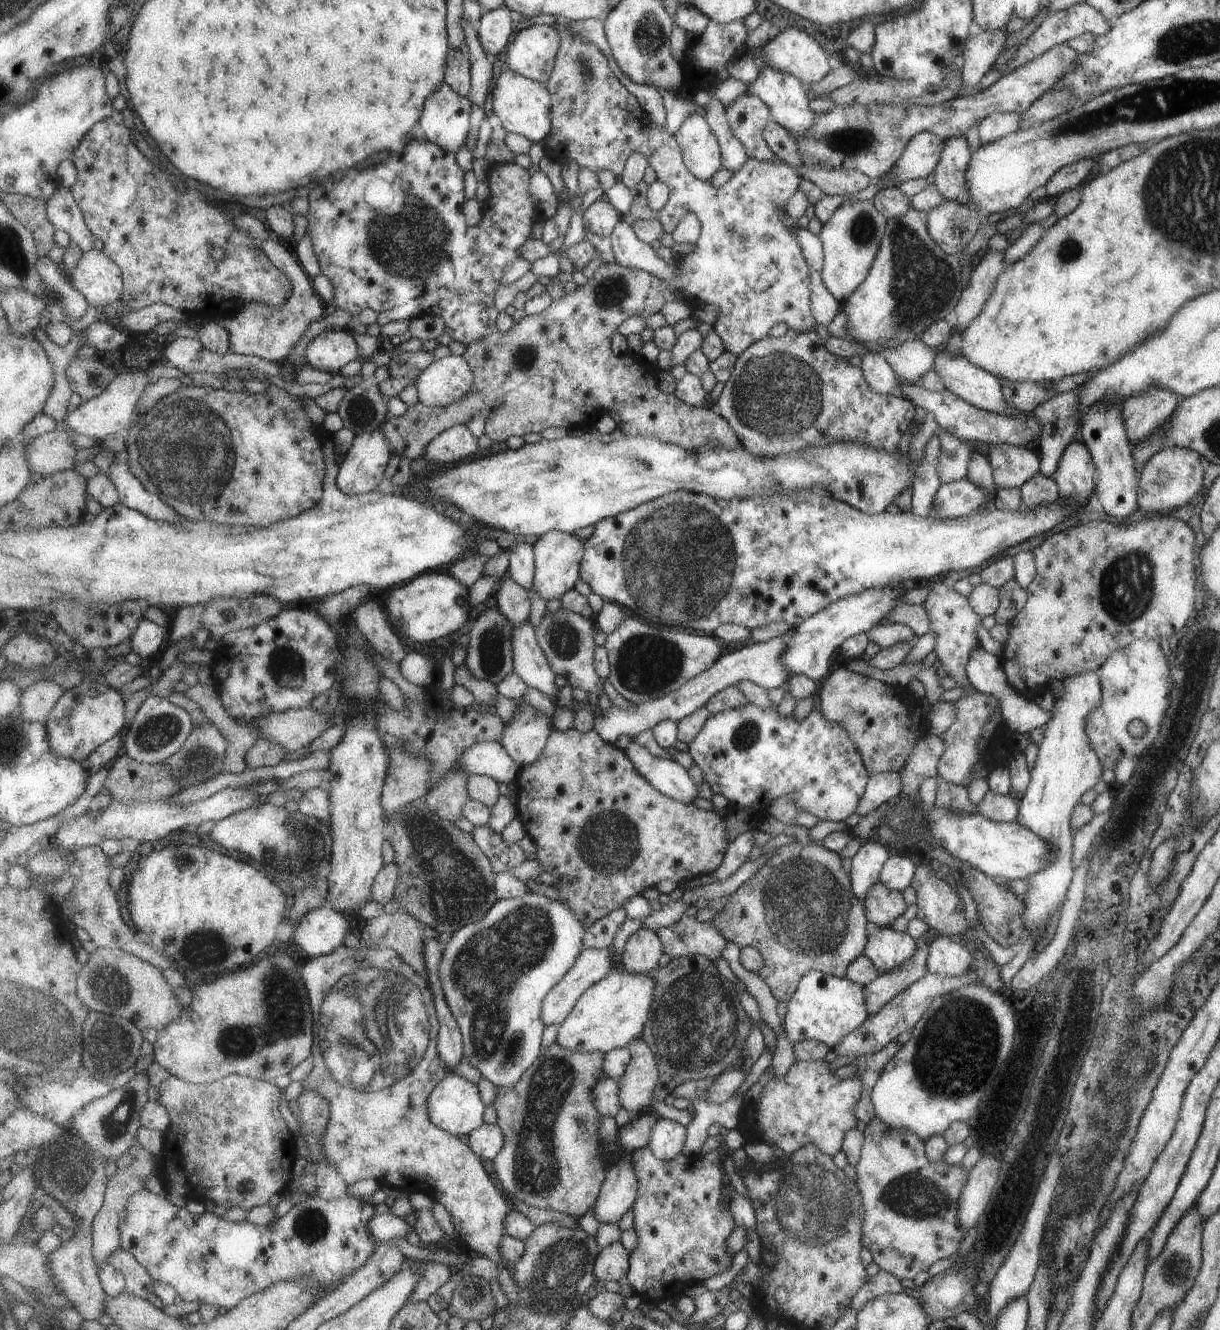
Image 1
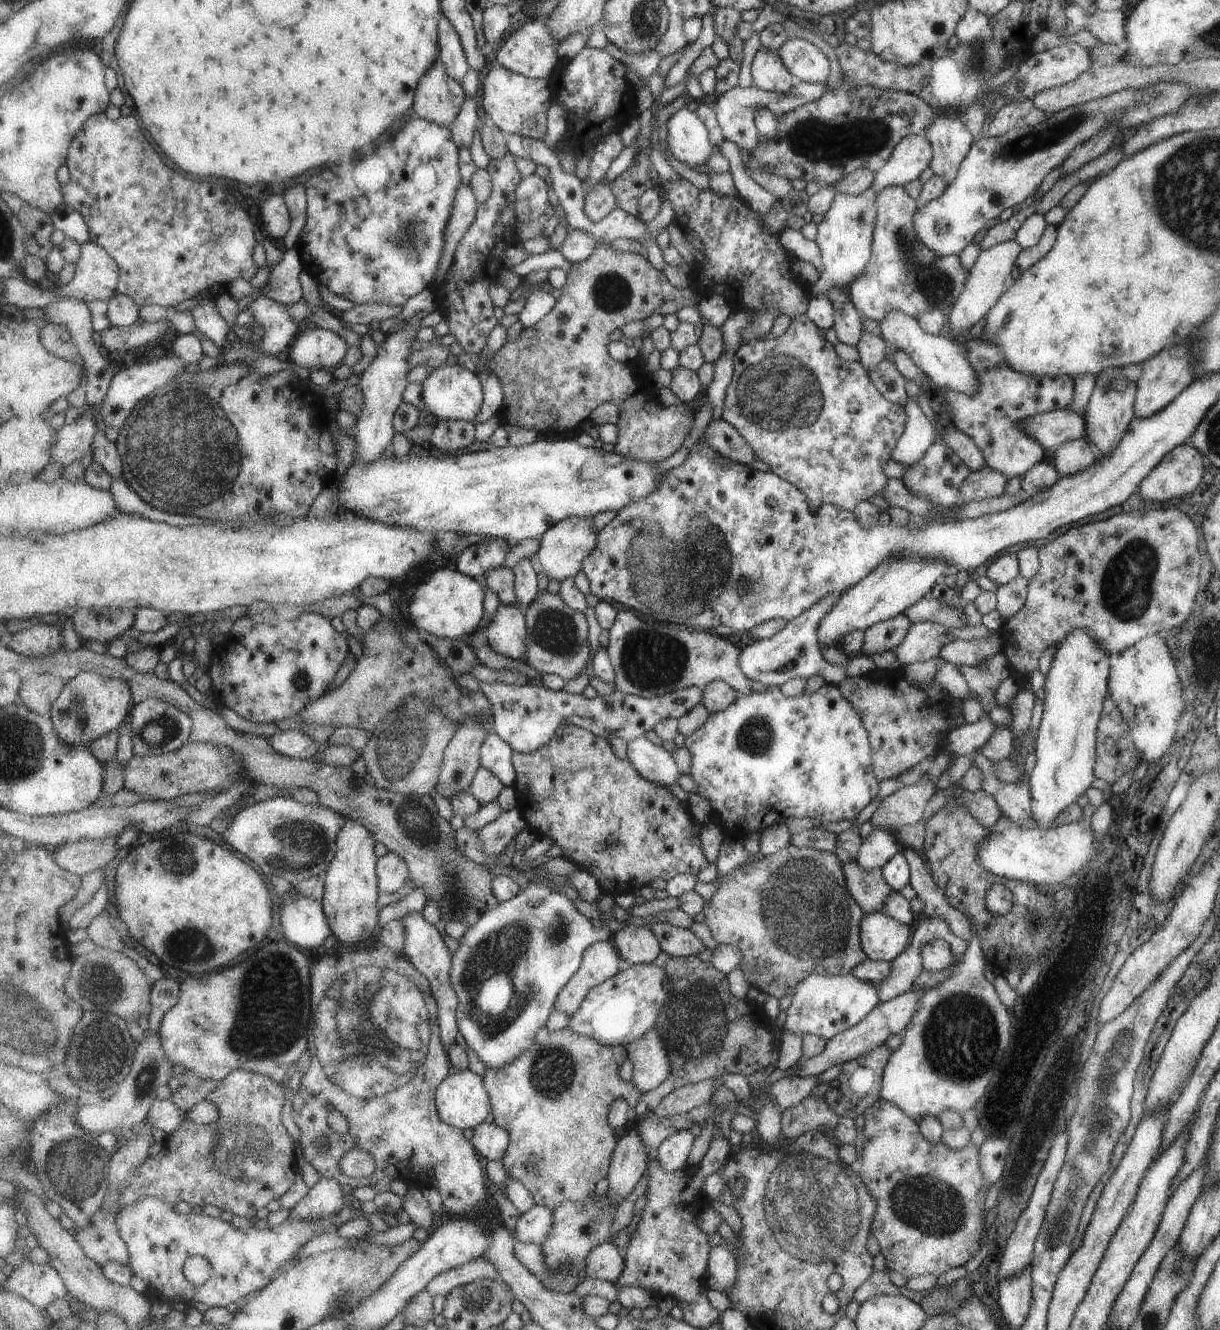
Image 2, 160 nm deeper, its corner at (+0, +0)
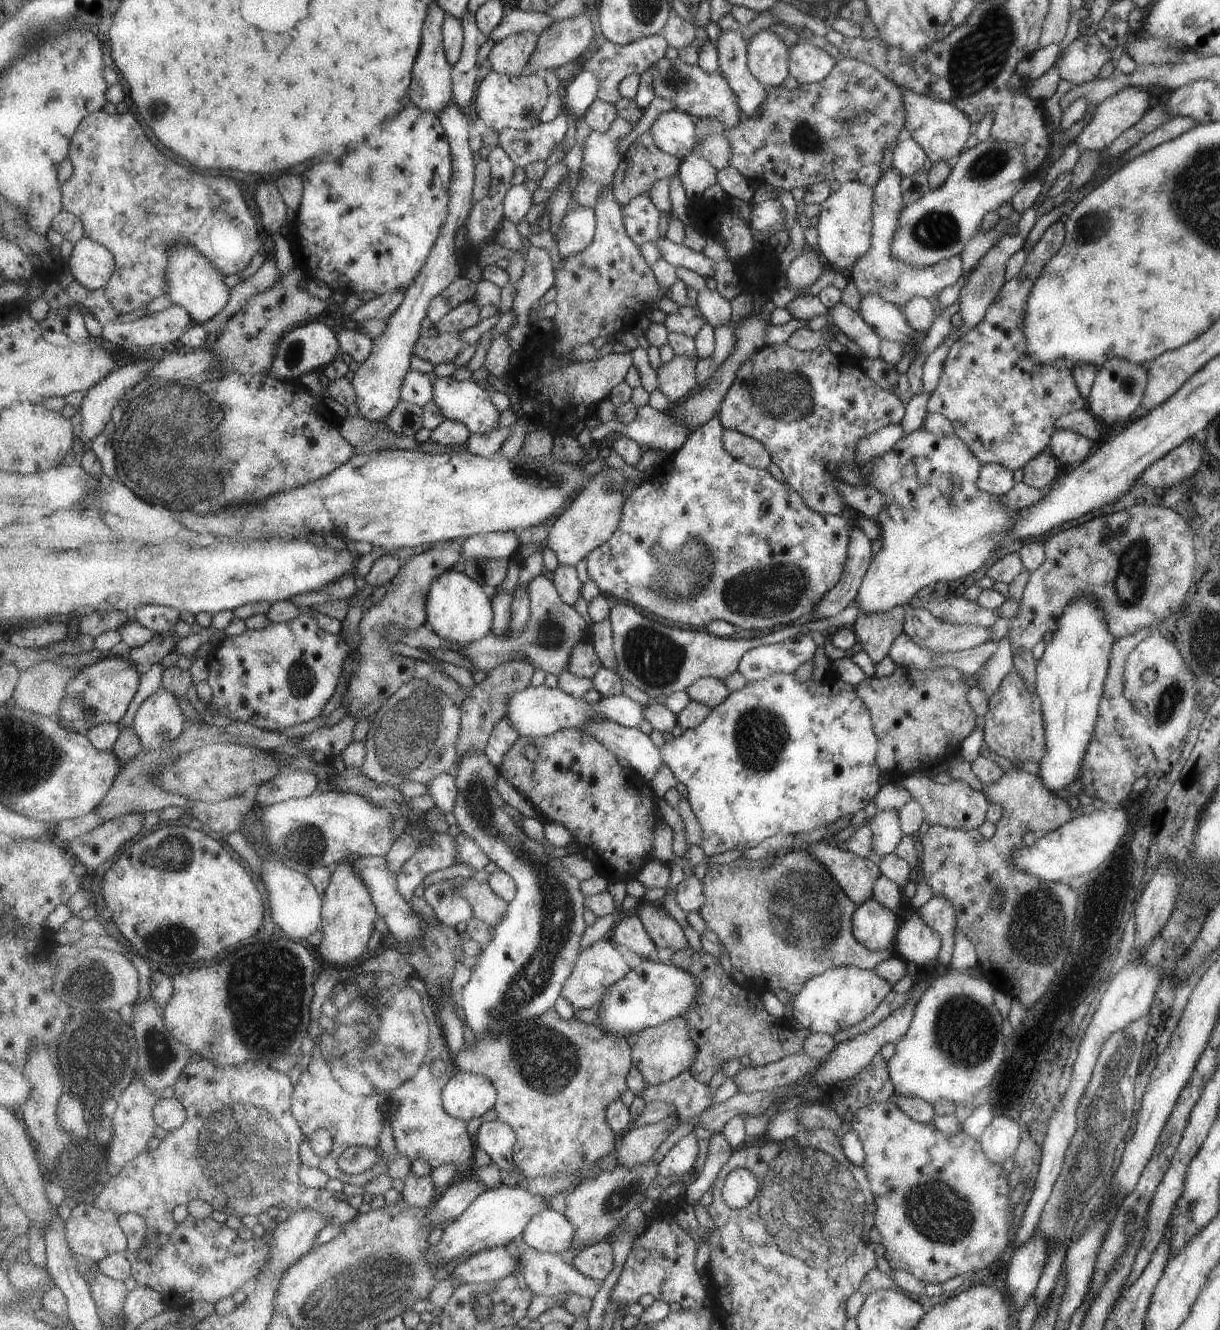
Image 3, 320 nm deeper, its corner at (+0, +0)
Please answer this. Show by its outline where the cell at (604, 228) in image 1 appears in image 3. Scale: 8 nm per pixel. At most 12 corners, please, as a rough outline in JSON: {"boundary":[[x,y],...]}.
{"boundary":[[617,117],[582,144],[582,177],[572,194],[592,209],[614,182],[619,140],[634,124]]}

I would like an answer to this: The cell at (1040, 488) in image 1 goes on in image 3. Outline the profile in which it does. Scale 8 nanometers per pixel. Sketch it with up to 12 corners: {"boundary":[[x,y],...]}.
{"boundary":[[1045,448],[1022,466],[1022,482],[1040,489],[1060,473]]}

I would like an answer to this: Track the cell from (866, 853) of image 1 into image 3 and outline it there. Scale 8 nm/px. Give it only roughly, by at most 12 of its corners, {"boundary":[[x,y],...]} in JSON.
{"boundary":[[877,811],[867,825],[877,860],[903,836],[897,811]]}

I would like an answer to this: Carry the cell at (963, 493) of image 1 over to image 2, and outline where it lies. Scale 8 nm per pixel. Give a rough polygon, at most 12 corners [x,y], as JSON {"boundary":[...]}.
{"boundary":[[983,465],[961,485],[966,502],[1003,495],[1008,478]]}

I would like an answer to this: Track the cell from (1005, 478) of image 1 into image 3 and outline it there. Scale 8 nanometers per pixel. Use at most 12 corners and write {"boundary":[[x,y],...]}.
{"boundary":[[1055,219],[948,348],[928,412],[982,464],[1021,468],[1085,408],[1069,363],[1026,350]]}

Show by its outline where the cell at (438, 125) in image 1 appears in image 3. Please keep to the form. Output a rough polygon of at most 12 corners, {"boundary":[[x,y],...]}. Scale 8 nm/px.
{"boundary":[[428,10],[409,94],[437,113],[453,102],[446,10]]}

